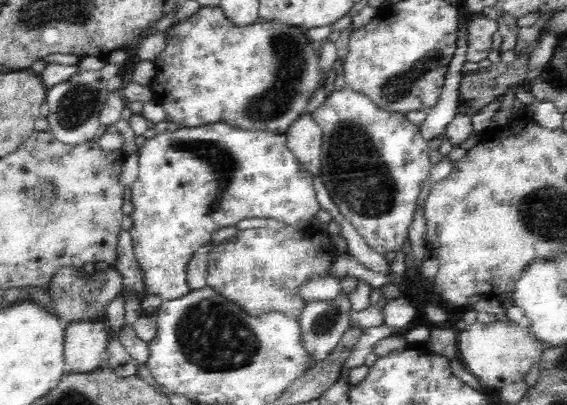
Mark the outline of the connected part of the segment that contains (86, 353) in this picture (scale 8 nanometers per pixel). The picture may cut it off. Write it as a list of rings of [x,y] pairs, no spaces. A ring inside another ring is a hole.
[[[75,321],[65,329],[65,365],[67,372],[87,373],[99,368],[110,343],[106,323]]]

